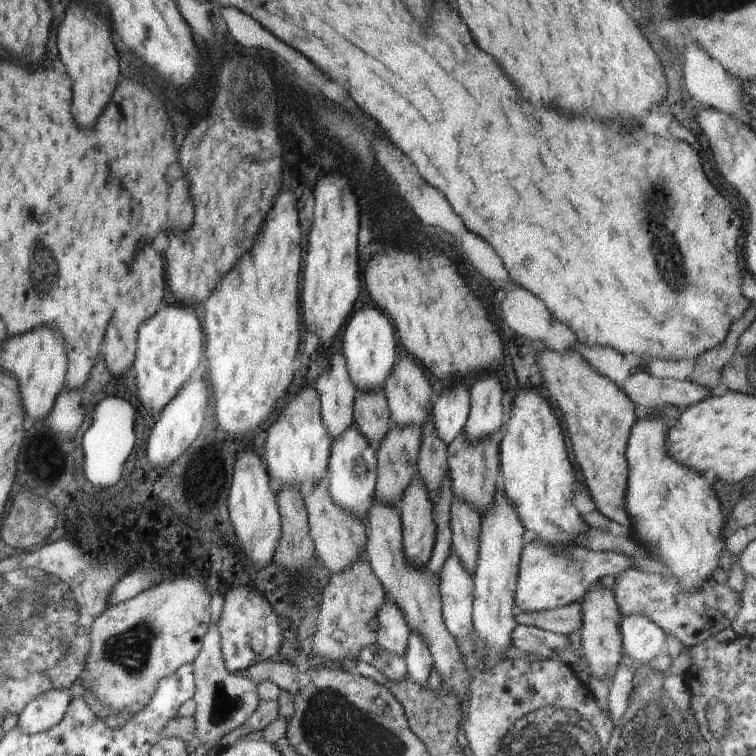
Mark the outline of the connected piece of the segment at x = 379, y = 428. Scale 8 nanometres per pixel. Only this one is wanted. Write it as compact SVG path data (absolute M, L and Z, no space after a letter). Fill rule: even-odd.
M383 388L357 394L353 406L353 424L370 442L380 443L388 434L392 422Z

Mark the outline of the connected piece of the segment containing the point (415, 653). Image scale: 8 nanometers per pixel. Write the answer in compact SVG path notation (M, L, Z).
M410 632L406 652L403 656L406 663L408 678L418 686L427 686L428 676L432 672L434 660L426 640L420 632Z

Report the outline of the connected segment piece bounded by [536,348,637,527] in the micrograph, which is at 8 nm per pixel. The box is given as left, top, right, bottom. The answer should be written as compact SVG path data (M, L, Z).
M574 348L564 354L554 350L540 352L536 362L548 394L556 402L562 418L568 420L566 430L572 440L574 458L582 470L587 492L593 498L598 512L612 524L618 522L630 527L632 522L624 508L629 477L624 452L632 426L637 420L635 404L614 382L610 382L606 376L600 376Z

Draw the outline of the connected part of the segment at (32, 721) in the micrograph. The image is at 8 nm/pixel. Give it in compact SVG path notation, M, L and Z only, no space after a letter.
M56 688L44 692L19 712L17 726L28 734L38 734L54 728L64 718L71 698L69 688Z

